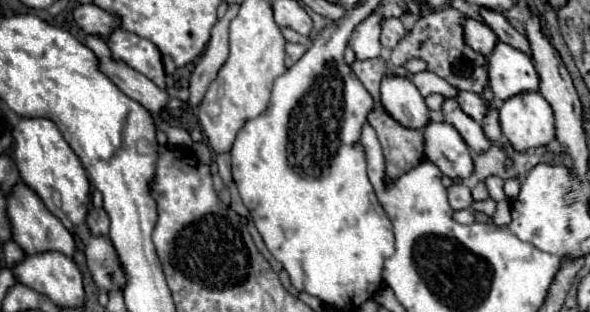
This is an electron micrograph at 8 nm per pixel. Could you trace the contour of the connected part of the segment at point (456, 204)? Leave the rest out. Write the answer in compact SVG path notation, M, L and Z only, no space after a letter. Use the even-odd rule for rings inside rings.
M453 184L447 188L449 192L449 204L453 210L465 210L465 208L471 208L471 190L465 186L465 184Z

